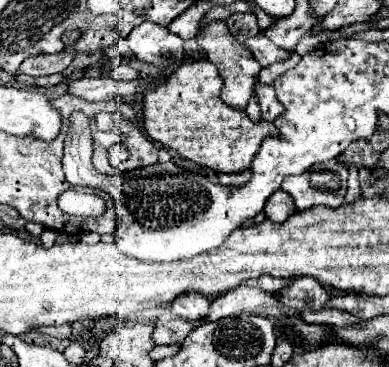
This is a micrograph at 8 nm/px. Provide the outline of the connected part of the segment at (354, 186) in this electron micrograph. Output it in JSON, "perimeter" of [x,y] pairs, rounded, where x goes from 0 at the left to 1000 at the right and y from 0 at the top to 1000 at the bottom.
{"perimeter":[[[895,452],[900,480],[895,480],[895,529],[889,529],[889,550],[910,550],[925,534],[925,496],[920,496],[920,458],[915,452]]]}

